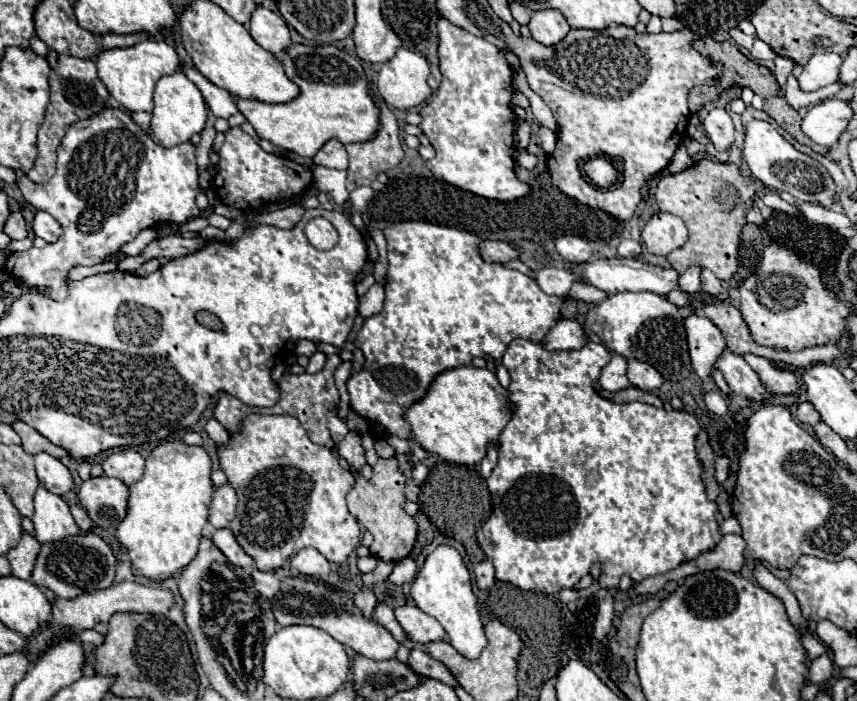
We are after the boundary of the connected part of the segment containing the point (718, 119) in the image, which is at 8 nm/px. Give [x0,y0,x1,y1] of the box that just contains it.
[702,108,734,150]

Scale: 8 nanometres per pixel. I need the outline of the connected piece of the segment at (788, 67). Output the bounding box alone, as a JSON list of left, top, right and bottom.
[774,56,794,86]

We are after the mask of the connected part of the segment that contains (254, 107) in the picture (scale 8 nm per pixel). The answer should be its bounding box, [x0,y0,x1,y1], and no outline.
[238,44,380,158]

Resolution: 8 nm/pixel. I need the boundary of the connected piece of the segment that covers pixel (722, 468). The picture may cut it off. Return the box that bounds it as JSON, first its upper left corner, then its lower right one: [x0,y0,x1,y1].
[716,455,730,484]

